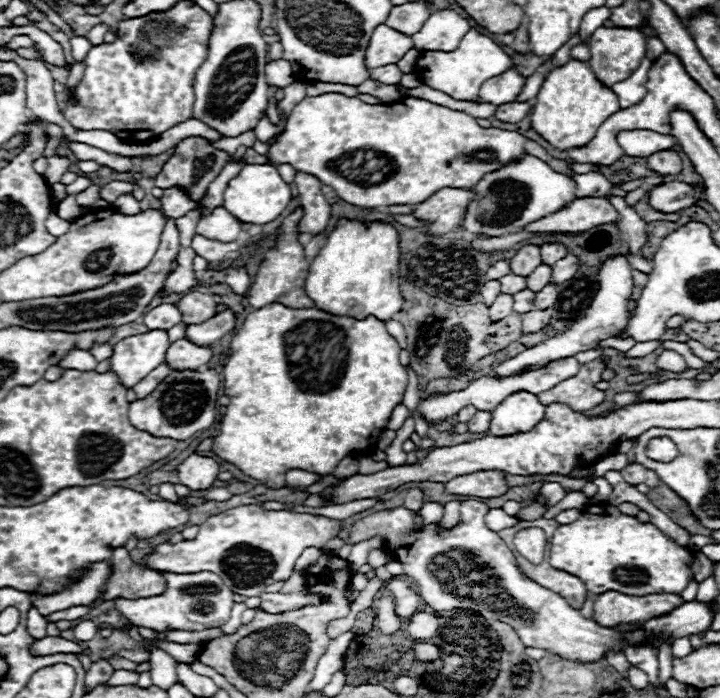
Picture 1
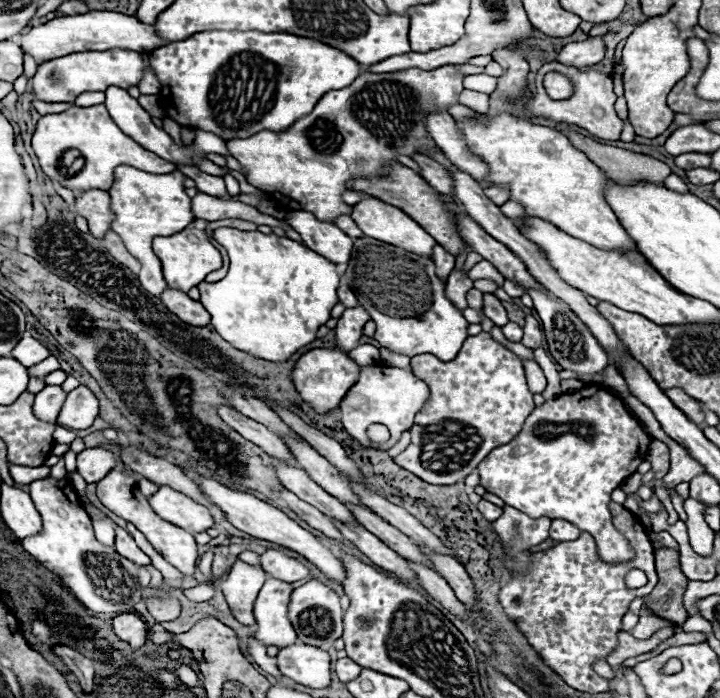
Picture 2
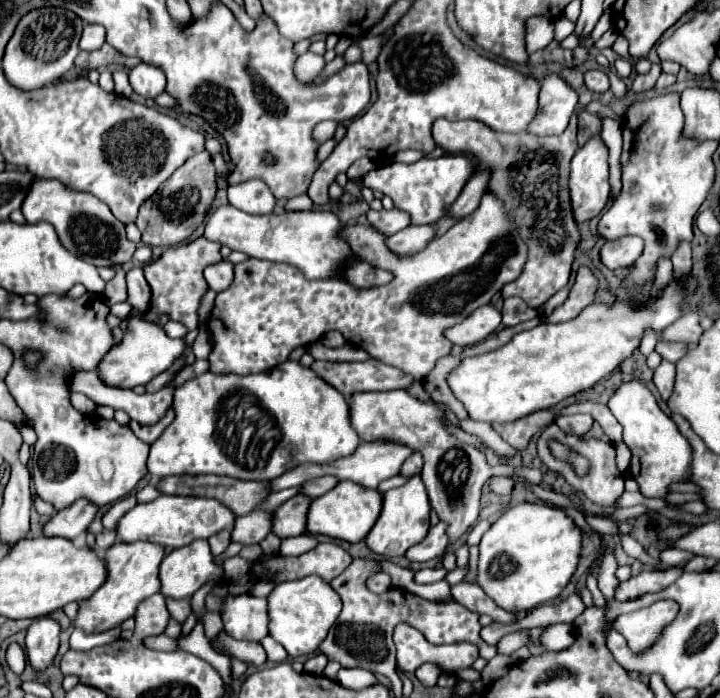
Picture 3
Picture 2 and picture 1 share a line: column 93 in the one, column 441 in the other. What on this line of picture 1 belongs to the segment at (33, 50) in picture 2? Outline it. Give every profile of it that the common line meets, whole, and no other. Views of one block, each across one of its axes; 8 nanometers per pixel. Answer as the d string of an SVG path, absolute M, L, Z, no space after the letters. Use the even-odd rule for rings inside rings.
M438 10L432 14L426 24L412 34L416 50L442 50L452 52L458 48L462 36L470 30L466 18L454 10Z

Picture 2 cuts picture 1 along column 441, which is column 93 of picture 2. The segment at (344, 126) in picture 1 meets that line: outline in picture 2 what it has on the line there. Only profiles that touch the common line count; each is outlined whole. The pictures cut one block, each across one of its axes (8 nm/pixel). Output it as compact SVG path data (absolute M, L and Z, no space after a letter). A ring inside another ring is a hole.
M96 104L90 108L70 106L64 112L42 116L38 120L38 128L35 129L32 138L32 148L40 160L44 174L52 180L58 180L62 186L66 186L70 190L110 190L110 186L114 182L114 170L120 164L136 166L136 168L140 168L144 172L152 172L152 174L168 174L168 172L176 170L174 164L162 160L160 156L142 148L136 140L126 136L114 124L114 120L110 118L104 104ZM72 148L82 152L86 164L78 174L66 178L66 176L58 174L58 162L60 162L62 154Z

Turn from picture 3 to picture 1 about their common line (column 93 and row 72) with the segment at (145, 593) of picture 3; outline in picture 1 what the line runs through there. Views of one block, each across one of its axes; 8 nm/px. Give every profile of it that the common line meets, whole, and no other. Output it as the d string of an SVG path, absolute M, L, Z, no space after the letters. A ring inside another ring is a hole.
M598 28L588 40L594 74L608 86L628 78L646 56L646 36L636 28Z

